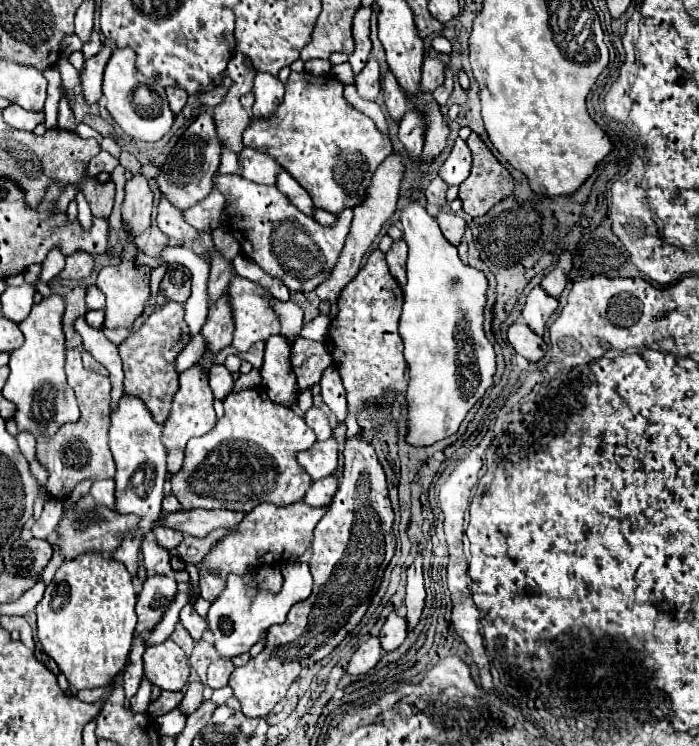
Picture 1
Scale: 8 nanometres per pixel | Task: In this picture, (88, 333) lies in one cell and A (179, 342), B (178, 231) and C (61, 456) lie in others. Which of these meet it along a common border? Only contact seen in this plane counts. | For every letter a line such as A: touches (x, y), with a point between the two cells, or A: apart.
A: touches (122, 368)
B: apart
C: touches (110, 389)

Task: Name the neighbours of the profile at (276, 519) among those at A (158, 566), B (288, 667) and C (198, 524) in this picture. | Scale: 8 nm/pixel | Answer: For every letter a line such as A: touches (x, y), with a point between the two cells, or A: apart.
A: apart
B: touches (314, 529)
C: touches (239, 522)

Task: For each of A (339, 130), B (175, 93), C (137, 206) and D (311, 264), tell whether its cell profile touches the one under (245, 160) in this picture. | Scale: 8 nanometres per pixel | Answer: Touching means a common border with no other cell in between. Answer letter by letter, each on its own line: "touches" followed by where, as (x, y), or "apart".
A: touches (265, 154)
B: apart
C: apart
D: touches (254, 182)

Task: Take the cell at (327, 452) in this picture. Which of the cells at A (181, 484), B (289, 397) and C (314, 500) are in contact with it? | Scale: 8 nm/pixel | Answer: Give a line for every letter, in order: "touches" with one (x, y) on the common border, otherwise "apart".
A: touches (300, 465)
B: apart
C: touches (322, 478)

